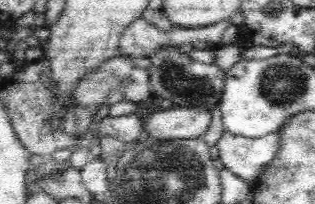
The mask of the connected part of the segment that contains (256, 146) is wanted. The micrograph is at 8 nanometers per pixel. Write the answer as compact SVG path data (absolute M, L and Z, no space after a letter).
M283 130L253 140L224 131L215 147L216 159L219 165L231 168L245 181L253 183L277 157L281 141Z

